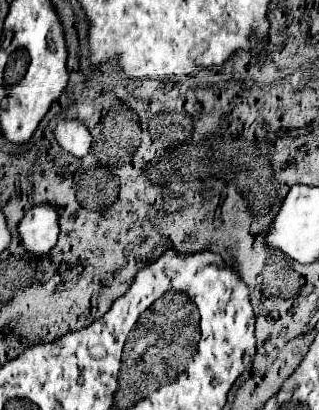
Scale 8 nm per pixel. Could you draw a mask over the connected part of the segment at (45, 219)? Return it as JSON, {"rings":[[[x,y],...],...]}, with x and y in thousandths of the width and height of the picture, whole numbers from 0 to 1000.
{"rings":[[[138,493],[94,507],[69,532],[56,566],[75,585],[88,624],[132,624],[157,615],[188,571],[176,498]]]}

